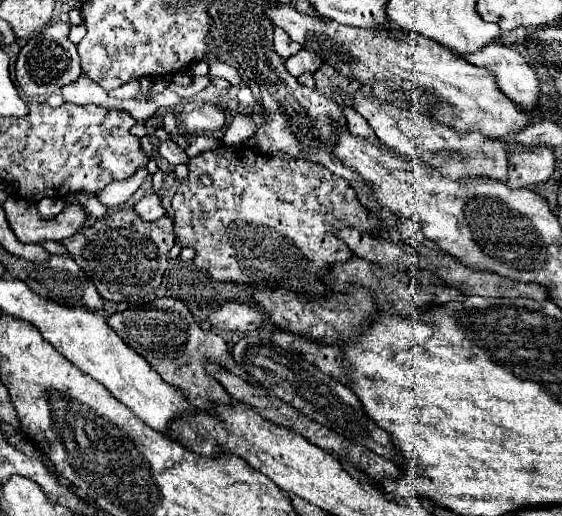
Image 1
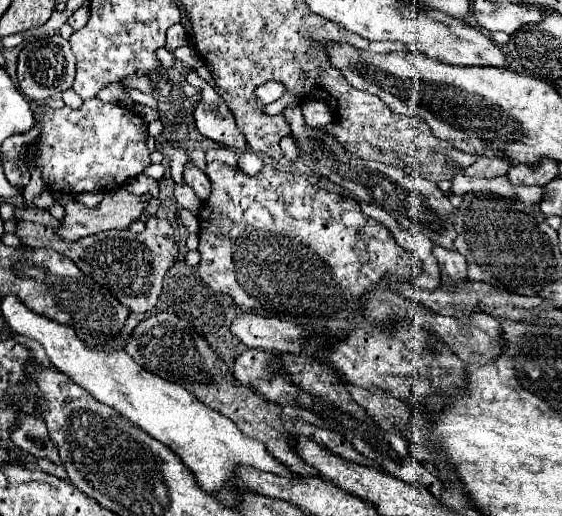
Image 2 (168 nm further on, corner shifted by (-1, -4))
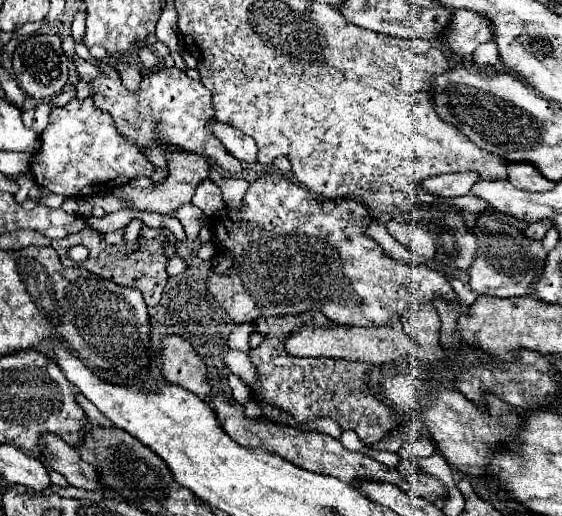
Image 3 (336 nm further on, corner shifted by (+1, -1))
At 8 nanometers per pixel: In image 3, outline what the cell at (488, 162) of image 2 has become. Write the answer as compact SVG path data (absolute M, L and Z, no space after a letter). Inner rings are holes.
M474 170L456 172L456 174L442 174L436 178L428 178L428 182L422 184L422 188L436 196L464 196L470 192L470 188L480 180L480 174Z

